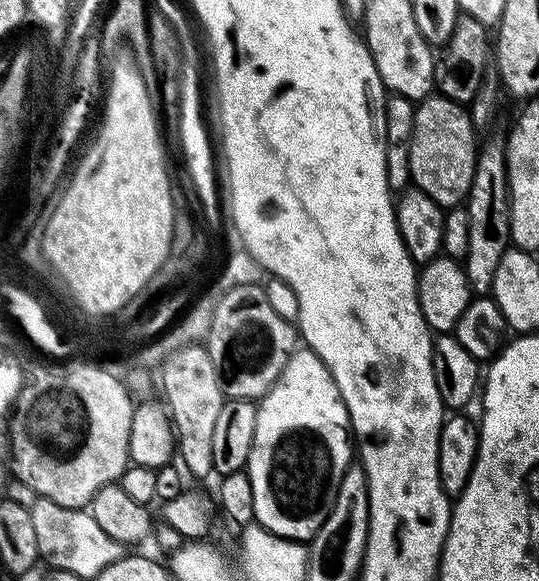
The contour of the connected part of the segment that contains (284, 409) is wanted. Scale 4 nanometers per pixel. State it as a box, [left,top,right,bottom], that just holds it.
[245,347,353,541]

